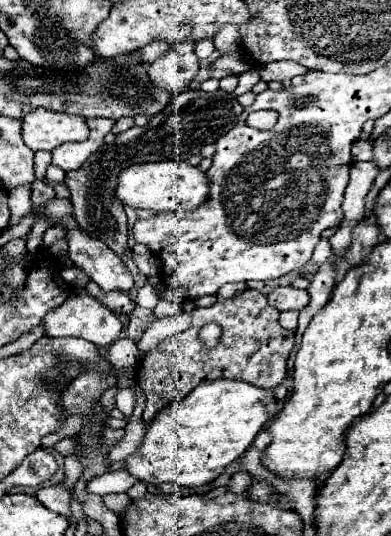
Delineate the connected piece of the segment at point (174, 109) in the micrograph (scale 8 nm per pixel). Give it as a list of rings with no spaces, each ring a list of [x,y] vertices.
[[[186,90],[178,94],[160,114],[152,116],[144,128],[130,128],[116,136],[112,144],[104,144],[82,168],[74,172],[66,172],[64,186],[70,190],[74,220],[76,224],[90,234],[92,238],[100,238],[112,252],[124,256],[128,252],[128,224],[124,206],[114,196],[116,174],[120,170],[138,164],[138,162],[158,162],[158,160],[188,160],[194,154],[200,154],[200,148],[206,144],[214,144],[220,136],[230,132],[240,114],[242,106],[234,94],[228,92],[202,92],[202,90]]]

